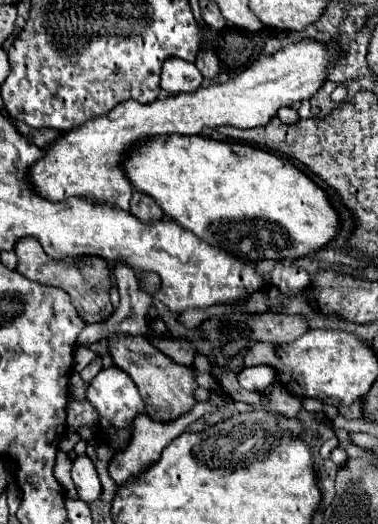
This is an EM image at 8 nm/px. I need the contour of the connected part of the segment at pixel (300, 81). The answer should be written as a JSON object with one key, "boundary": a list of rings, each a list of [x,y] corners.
{"boundary":[[[304,40],[286,46],[284,50],[274,52],[272,56],[260,56],[254,60],[248,68],[244,68],[240,74],[236,74],[232,80],[208,88],[198,88],[194,92],[180,92],[172,94],[166,100],[154,100],[148,104],[140,104],[134,100],[120,102],[116,108],[112,108],[104,116],[90,118],[88,122],[80,124],[78,128],[62,132],[56,142],[52,142],[48,148],[44,148],[44,156],[30,166],[26,172],[26,180],[34,194],[38,194],[44,200],[50,202],[64,202],[72,196],[76,198],[86,198],[90,202],[100,202],[108,206],[118,206],[126,212],[130,212],[130,196],[132,196],[132,186],[126,182],[120,162],[124,158],[124,152],[134,146],[136,142],[144,138],[152,138],[158,134],[202,134],[206,128],[218,128],[218,126],[234,126],[234,128],[256,128],[266,124],[272,116],[276,116],[276,110],[282,106],[292,106],[296,102],[302,102],[306,98],[312,98],[324,84],[324,70],[326,66],[336,58],[328,50],[328,46],[314,42],[314,40]]]}

